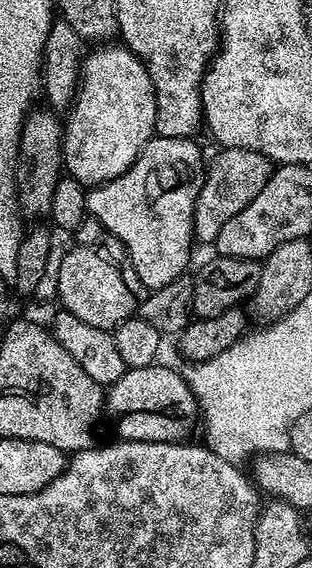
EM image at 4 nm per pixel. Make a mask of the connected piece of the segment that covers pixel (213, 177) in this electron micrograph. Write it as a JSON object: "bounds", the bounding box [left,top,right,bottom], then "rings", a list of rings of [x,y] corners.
{"bounds":[193,148,275,246],"rings":[[[222,148],[208,162],[203,179],[203,187],[199,191],[199,199],[195,205],[193,216],[193,235],[198,242],[212,246],[217,240],[219,231],[223,231],[223,223],[227,223],[233,216],[239,215],[272,175],[275,165],[268,157],[264,157],[259,151],[247,151],[246,149]]]}

